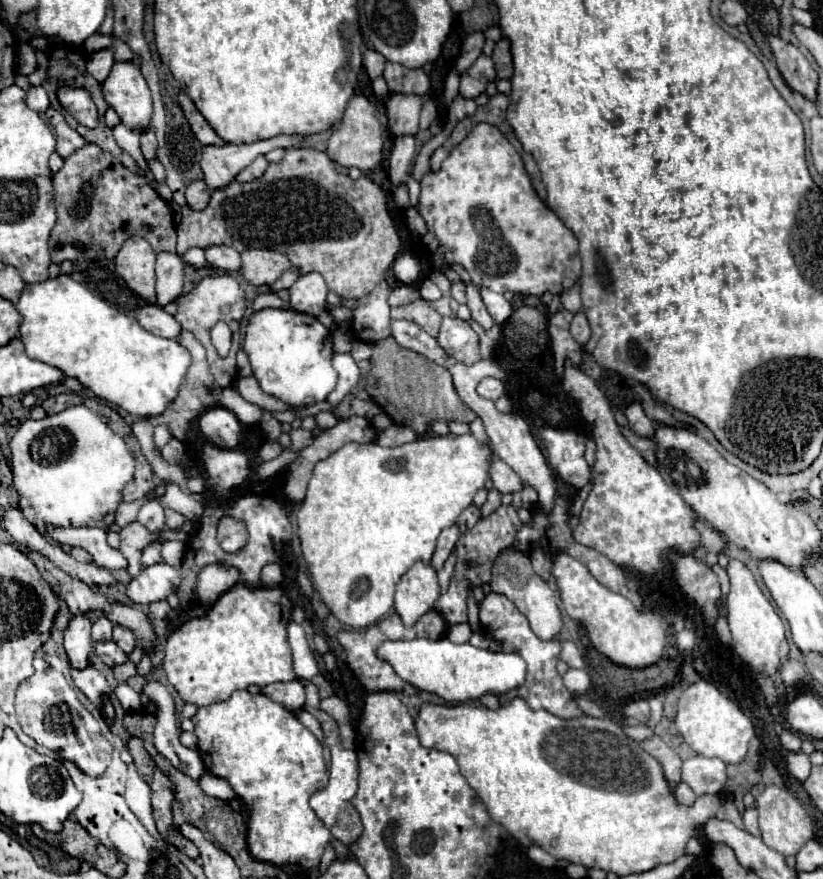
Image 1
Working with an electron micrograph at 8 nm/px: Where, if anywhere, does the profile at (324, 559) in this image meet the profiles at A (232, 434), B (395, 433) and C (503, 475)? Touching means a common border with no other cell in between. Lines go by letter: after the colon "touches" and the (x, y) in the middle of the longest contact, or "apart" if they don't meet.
A: apart
B: touches (398, 445)
C: touches (490, 467)

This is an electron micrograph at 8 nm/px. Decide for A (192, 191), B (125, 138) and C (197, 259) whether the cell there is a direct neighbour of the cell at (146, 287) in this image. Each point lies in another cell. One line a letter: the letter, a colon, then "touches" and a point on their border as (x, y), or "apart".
A: apart
B: apart
C: apart

